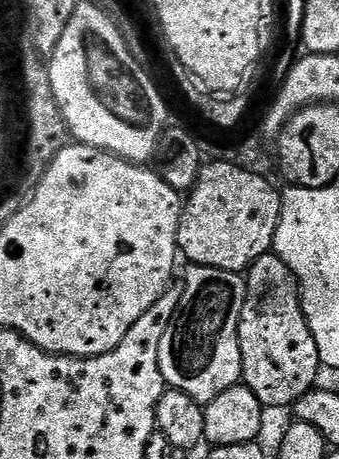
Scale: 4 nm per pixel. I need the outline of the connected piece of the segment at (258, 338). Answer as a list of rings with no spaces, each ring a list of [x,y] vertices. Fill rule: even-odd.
[[[268,252],[245,274],[247,299],[239,317],[239,347],[243,361],[242,385],[249,387],[263,407],[294,407],[305,392],[316,389],[321,371],[317,344],[303,315],[299,283],[278,254]]]

